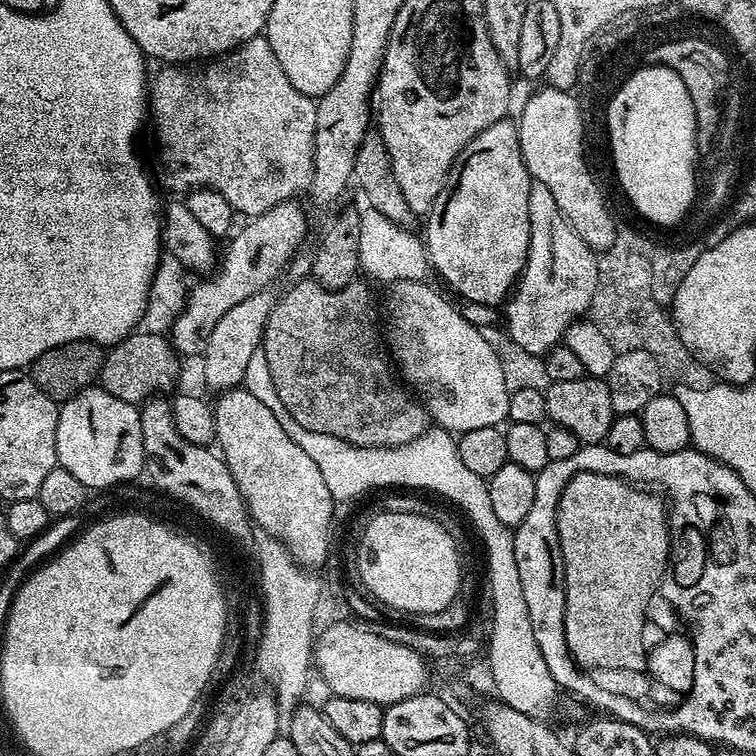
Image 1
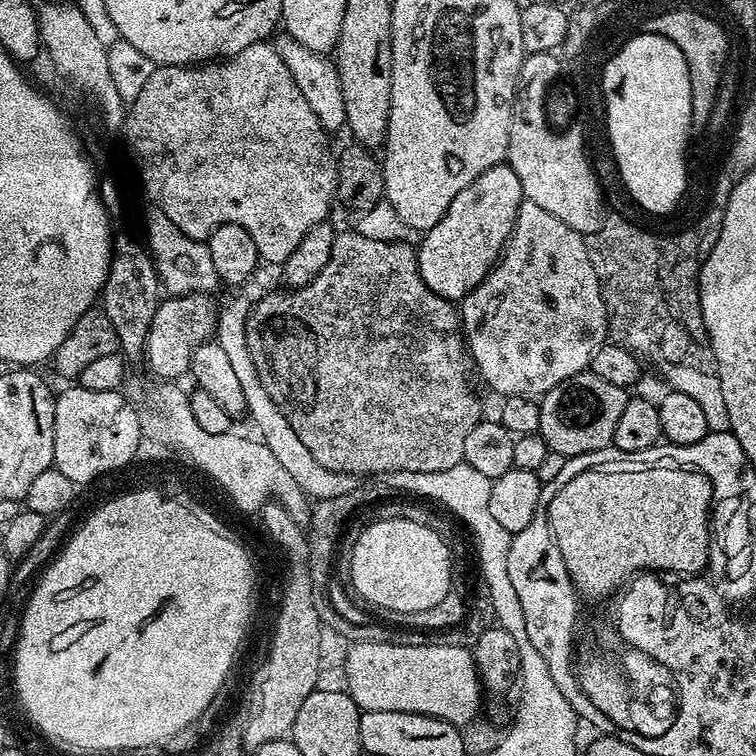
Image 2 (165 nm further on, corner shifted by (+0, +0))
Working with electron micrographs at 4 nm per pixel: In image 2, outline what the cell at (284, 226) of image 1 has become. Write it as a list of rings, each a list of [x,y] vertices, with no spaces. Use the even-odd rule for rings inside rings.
[[[209,293],[171,296],[163,299],[150,324],[144,344],[144,362],[157,379],[175,381],[191,369],[192,356],[198,346],[207,343],[215,333],[218,306]]]

